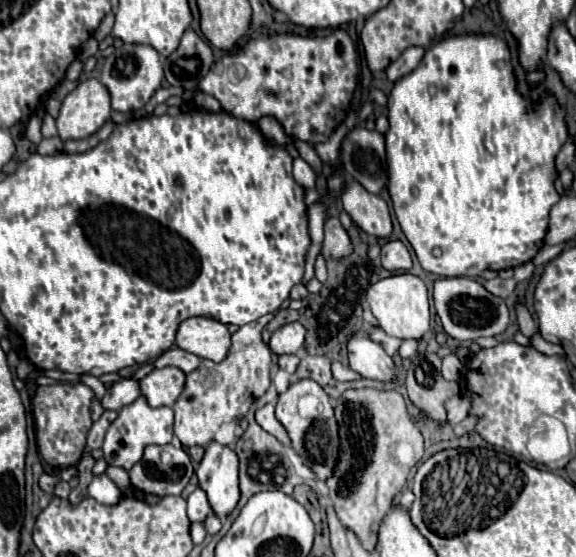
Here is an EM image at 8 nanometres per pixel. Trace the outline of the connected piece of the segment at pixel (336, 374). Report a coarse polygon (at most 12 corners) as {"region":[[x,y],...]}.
{"region":[[331,362],[333,378],[339,382],[359,378],[351,368]]}

